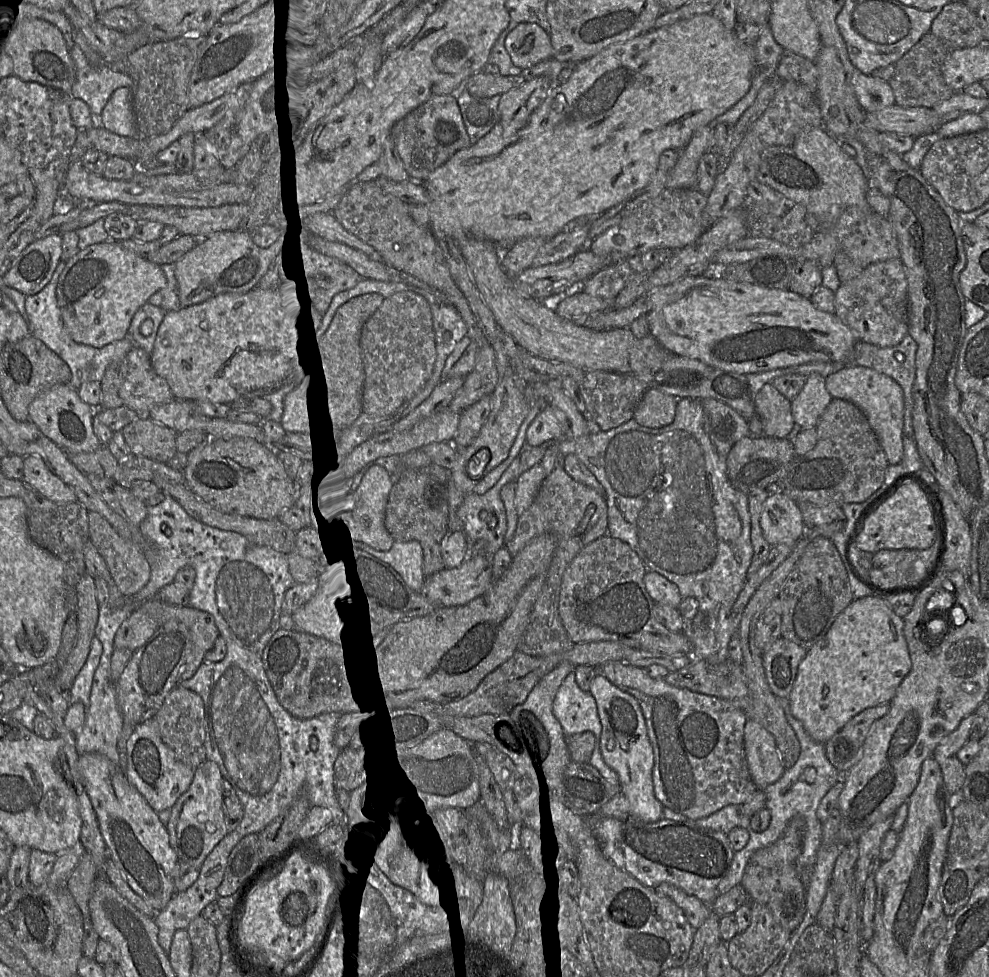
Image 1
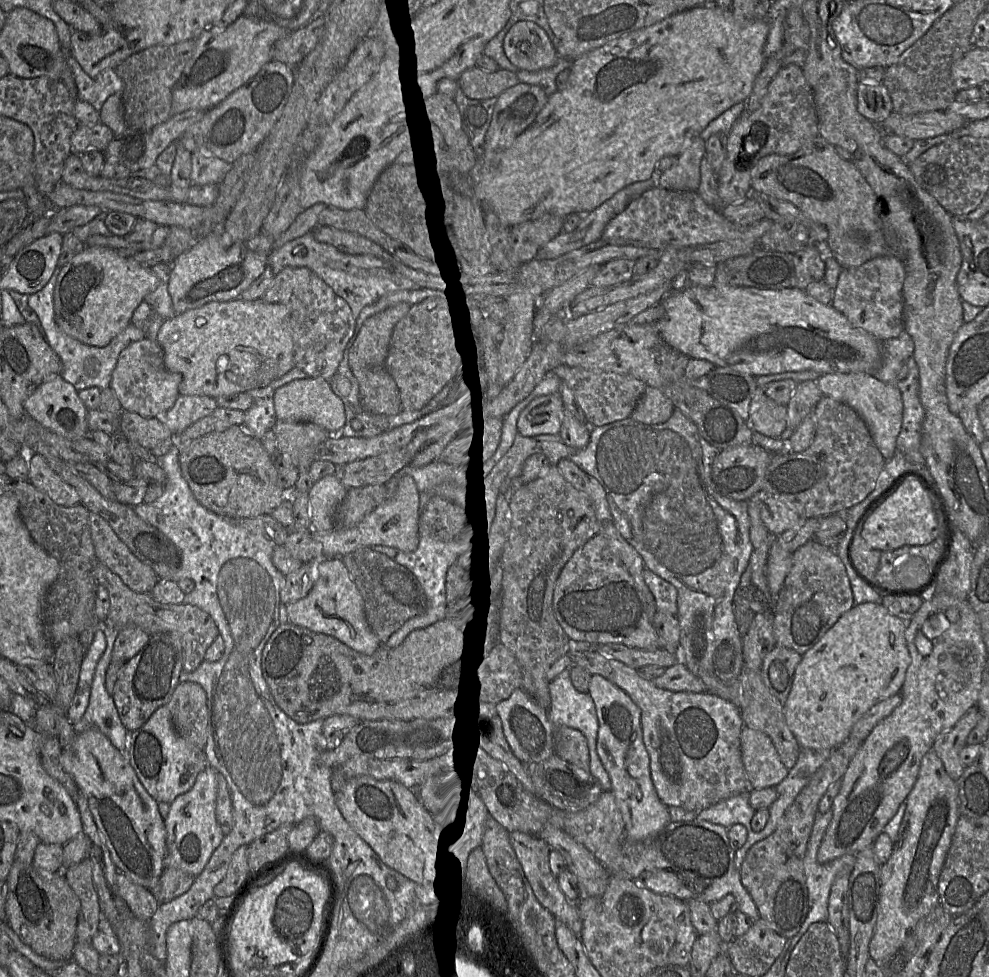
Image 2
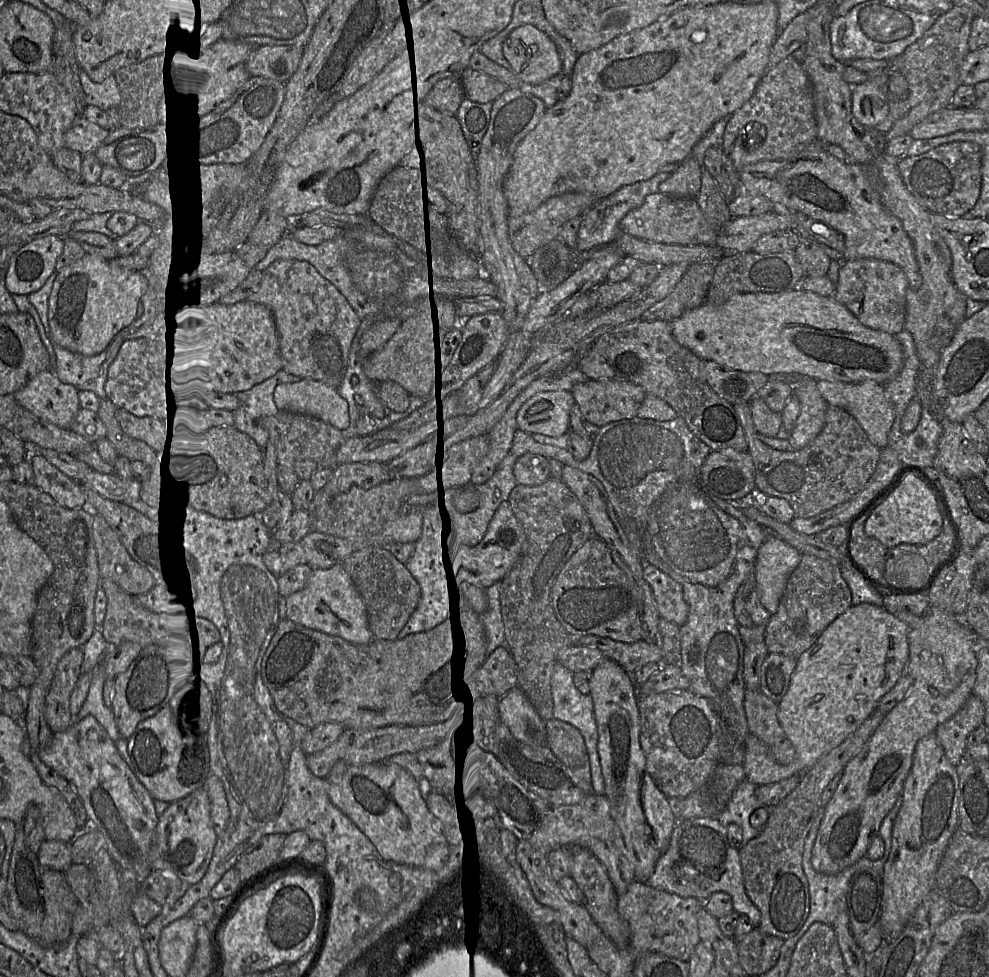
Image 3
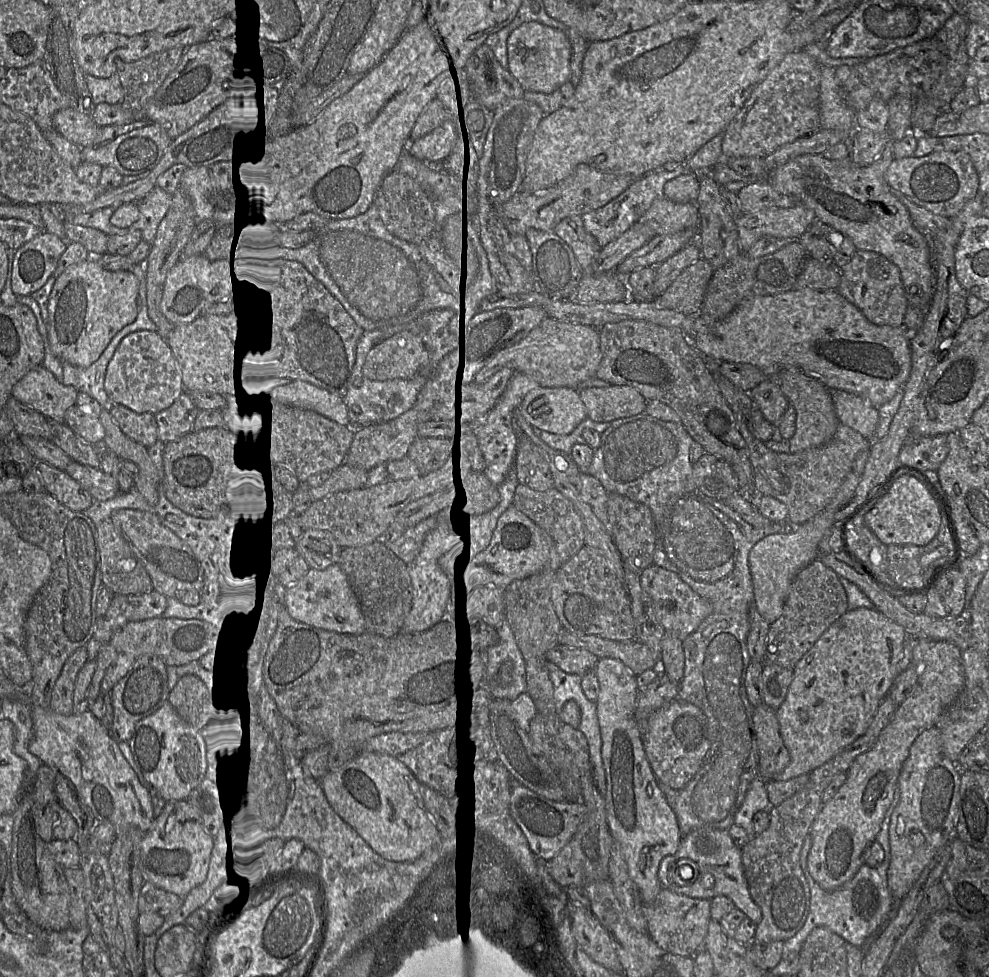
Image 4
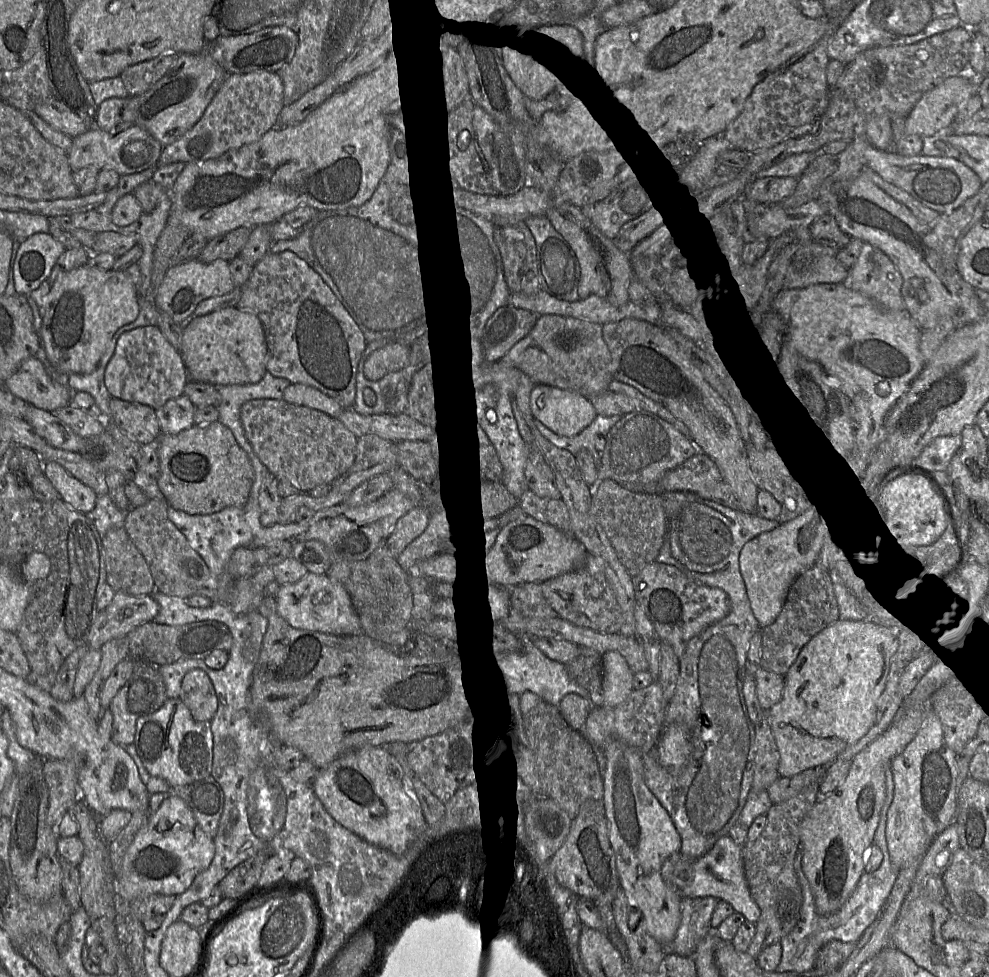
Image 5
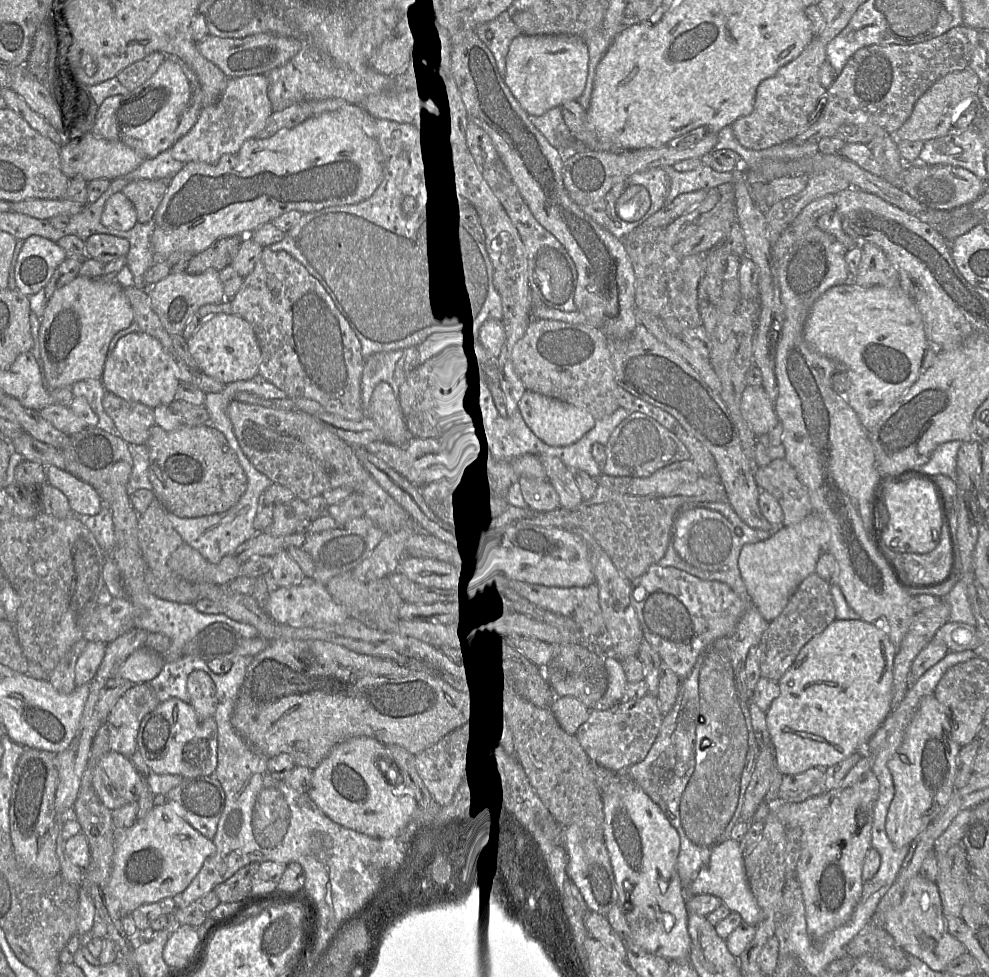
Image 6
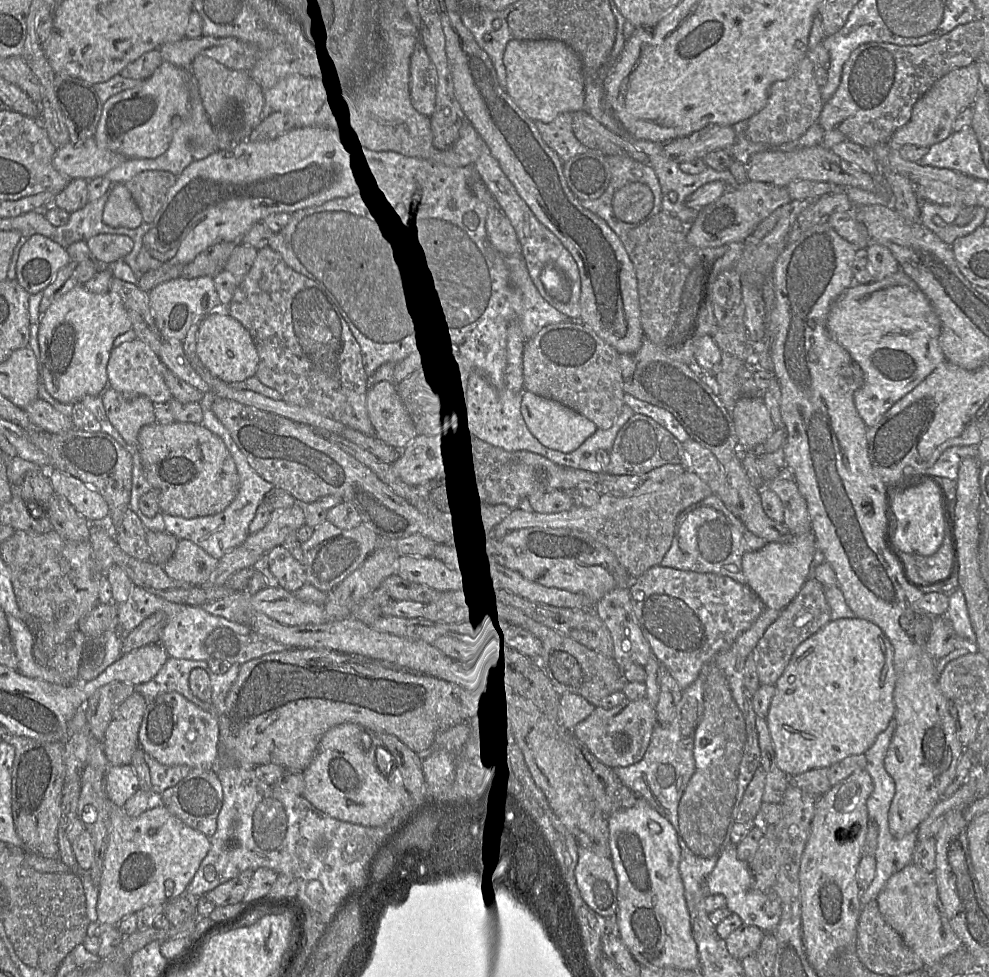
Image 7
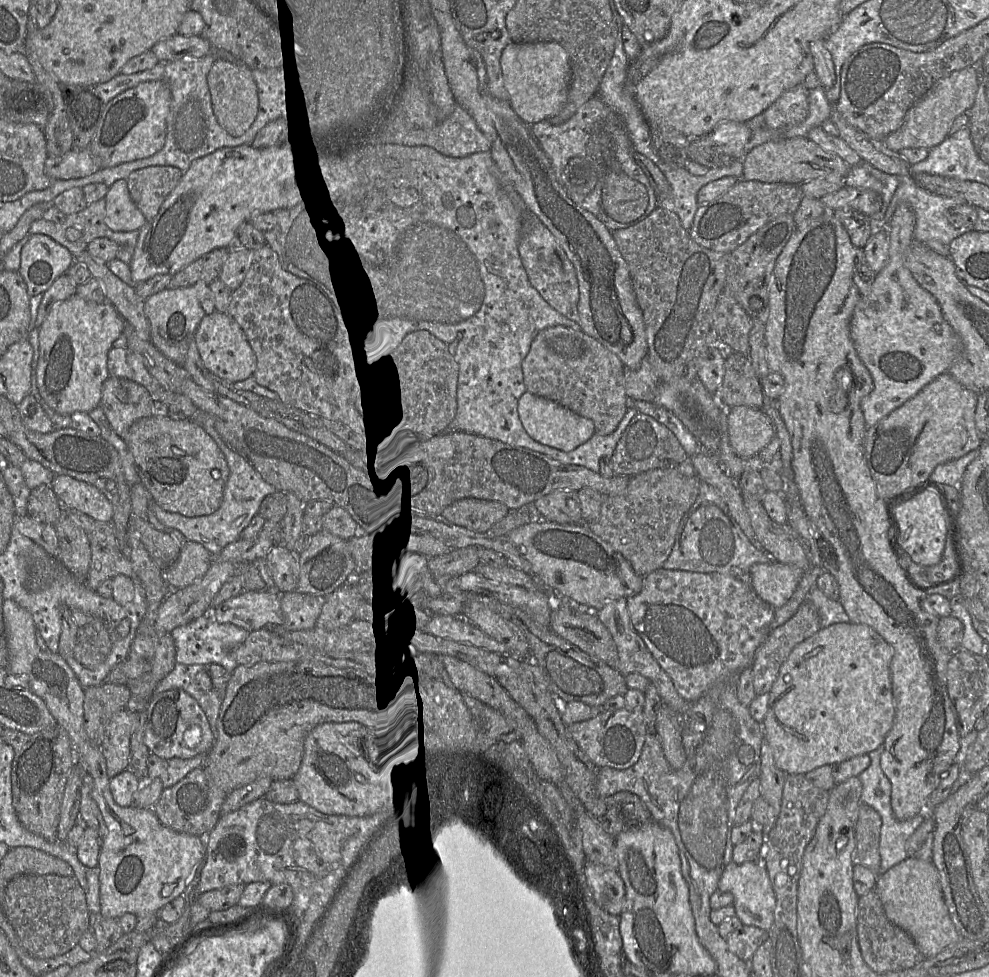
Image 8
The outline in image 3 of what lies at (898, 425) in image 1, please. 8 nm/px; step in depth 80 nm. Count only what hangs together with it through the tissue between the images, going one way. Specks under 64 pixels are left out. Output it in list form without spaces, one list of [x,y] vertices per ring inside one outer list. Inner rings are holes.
[[[819,380],[817,388],[828,405],[839,407],[851,414],[879,449],[888,445],[888,435],[895,420],[895,410],[892,402],[885,395],[884,385],[873,380],[860,383]]]

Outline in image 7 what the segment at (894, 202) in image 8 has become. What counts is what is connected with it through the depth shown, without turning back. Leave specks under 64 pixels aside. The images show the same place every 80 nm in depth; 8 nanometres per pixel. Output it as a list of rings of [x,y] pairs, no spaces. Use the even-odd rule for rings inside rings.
[[[919,200],[920,208],[920,223],[936,234],[943,242],[951,245],[957,238],[970,234],[968,225],[971,223],[971,214],[969,215],[969,222],[964,225],[957,225],[955,220],[966,206],[960,205],[939,205],[929,201]]]

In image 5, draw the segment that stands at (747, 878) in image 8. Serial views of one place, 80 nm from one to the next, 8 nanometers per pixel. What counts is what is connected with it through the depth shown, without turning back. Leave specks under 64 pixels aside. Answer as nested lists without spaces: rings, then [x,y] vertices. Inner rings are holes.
[[[729,836],[720,837],[707,853],[694,860],[695,877],[691,885],[682,888],[673,887],[673,889],[682,897],[711,896],[724,900],[732,906],[734,912],[742,914],[745,920],[755,925],[760,917],[760,909],[752,899],[745,879],[741,850],[742,847],[735,844]]]

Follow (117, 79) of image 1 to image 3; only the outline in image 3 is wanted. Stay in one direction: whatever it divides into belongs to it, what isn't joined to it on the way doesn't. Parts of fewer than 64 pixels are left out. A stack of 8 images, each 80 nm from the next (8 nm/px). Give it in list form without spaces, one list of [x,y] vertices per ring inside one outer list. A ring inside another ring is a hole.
[[[80,68],[79,78],[86,95],[87,104],[95,105],[105,111],[118,107],[121,93],[114,74],[102,82],[95,82]]]

